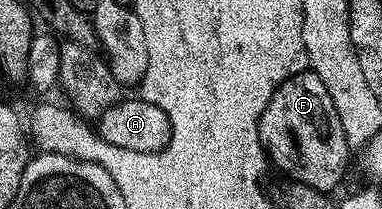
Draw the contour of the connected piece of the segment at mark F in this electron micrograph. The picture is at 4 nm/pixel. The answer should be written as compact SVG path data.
M306 70L287 78L273 92L267 102L267 110L263 110L257 121L259 138L265 147L268 163L273 164L281 172L286 172L292 183L302 184L316 192L332 193L332 188L341 184L345 176L345 167L349 164L351 149L343 134L343 126L339 122L339 114L335 110L335 102L331 102L331 94L327 94L327 86L319 82L319 78L311 70Z

